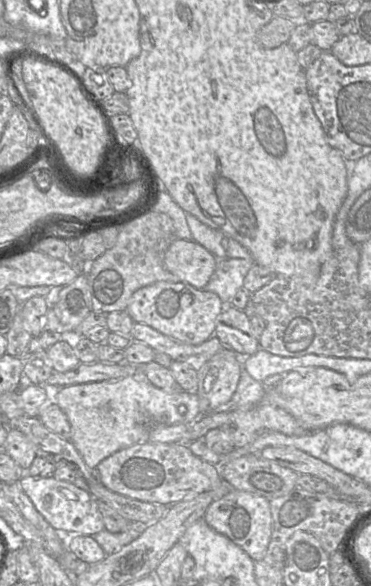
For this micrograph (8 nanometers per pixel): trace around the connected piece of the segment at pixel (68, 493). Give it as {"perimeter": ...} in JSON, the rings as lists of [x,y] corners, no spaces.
{"perimeter":[[[24,474],[18,481],[23,492],[29,497],[36,510],[55,529],[95,535],[105,529],[97,500],[89,491],[76,487],[73,483],[56,480],[54,477],[41,478]]]}

